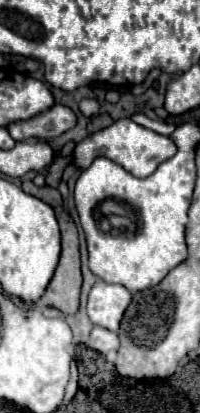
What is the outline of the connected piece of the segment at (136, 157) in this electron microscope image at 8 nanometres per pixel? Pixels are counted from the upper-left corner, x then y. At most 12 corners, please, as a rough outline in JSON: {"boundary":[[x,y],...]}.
{"boundary":[[121,118],[77,144],[75,164],[105,156],[149,176],[175,144]]}

